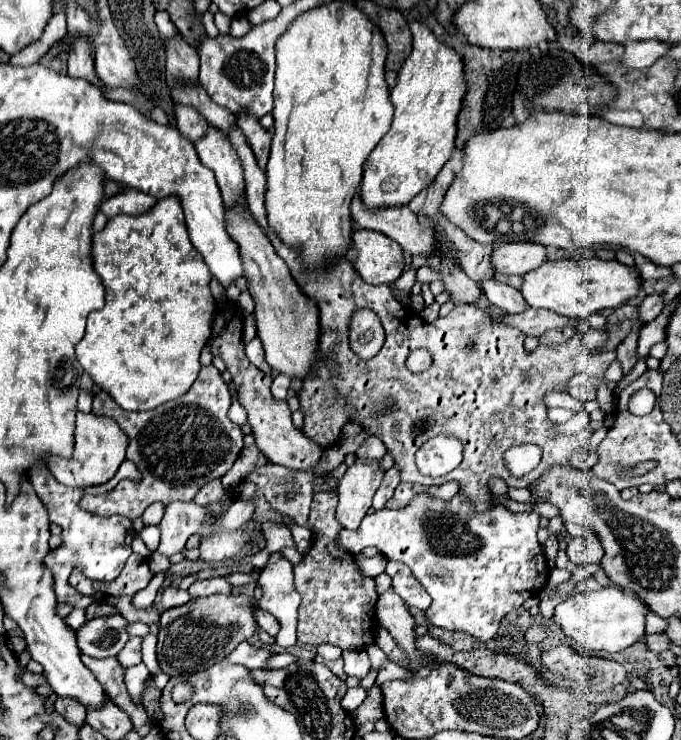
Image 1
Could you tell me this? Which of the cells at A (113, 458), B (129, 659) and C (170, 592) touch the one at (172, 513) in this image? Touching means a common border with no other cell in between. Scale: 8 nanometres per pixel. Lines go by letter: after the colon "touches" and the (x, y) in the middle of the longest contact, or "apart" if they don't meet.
A: apart
B: apart
C: apart

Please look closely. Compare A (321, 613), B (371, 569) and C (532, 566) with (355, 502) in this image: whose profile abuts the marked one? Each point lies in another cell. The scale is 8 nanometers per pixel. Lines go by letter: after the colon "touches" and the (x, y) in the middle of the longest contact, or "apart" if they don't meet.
A: touches (336, 510)
B: apart
C: touches (356, 528)

